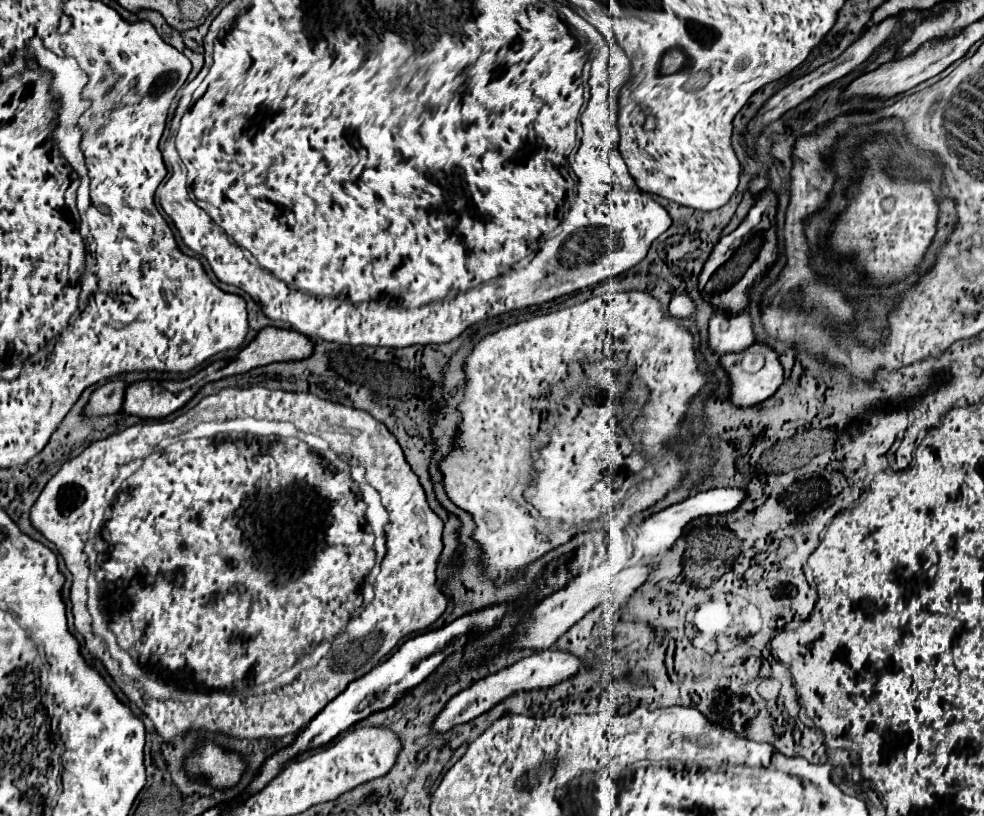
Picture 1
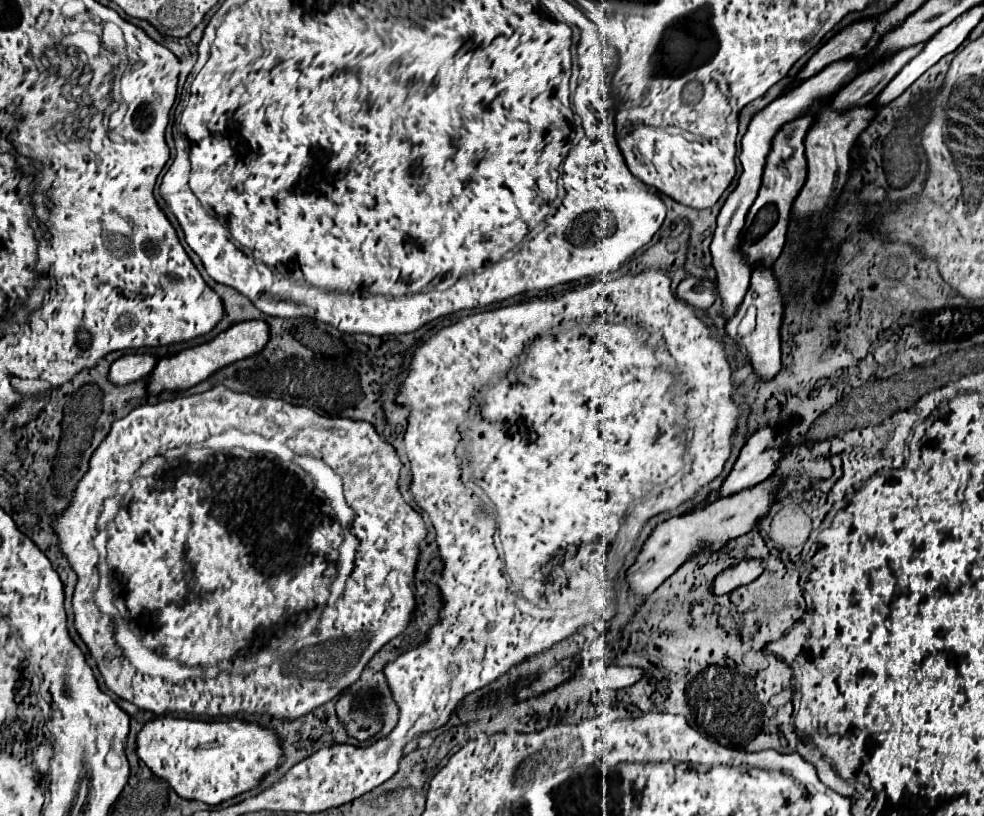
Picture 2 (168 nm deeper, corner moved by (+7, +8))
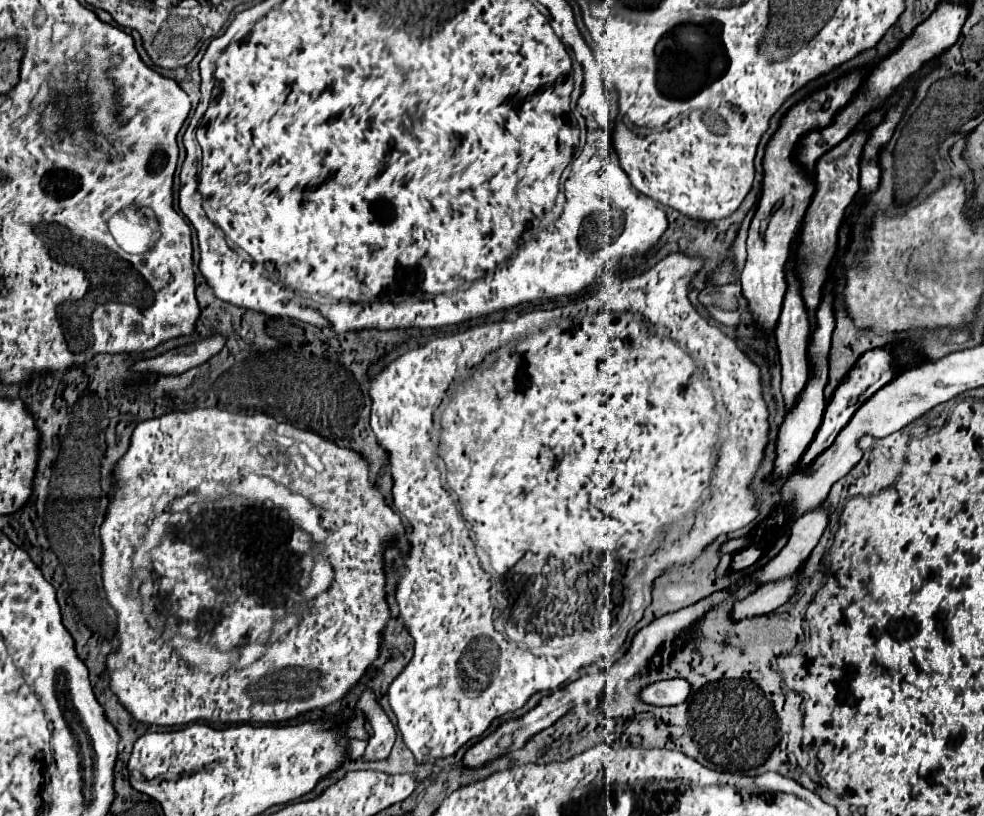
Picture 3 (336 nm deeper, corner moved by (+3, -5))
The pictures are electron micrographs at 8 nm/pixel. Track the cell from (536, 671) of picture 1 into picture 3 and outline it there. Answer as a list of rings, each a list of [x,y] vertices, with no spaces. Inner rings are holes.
[[[669,679],[659,681],[657,685],[649,685],[641,691],[641,699],[653,705],[679,705],[689,697],[691,685],[685,679]]]

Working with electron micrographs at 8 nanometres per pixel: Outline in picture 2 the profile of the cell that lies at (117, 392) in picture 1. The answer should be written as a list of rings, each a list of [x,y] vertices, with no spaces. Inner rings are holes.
[[[149,354],[121,356],[109,368],[109,382],[115,386],[127,386],[131,382],[137,382],[153,370],[155,362],[157,362],[157,358],[153,358]]]

